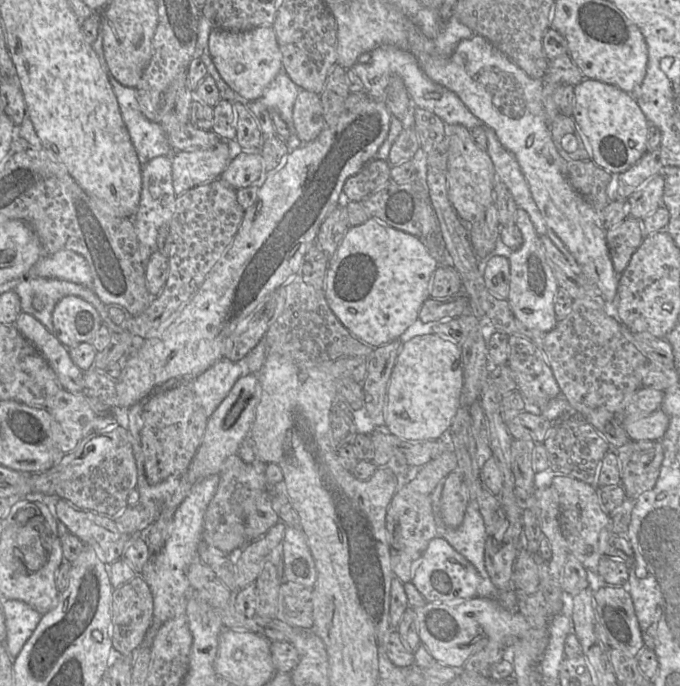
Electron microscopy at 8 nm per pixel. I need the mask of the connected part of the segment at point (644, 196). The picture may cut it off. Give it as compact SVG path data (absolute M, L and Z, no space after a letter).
M655 175L627 199L628 218L642 221L662 205L664 180Z

